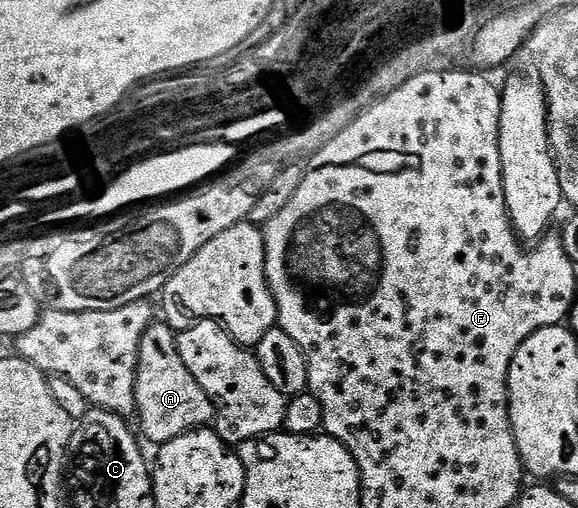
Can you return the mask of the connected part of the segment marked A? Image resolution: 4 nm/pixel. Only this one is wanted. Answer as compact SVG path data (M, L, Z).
M152 322L145 330L139 347L139 365L135 371L135 412L137 417L139 416L138 431L141 436L143 431L142 439L147 439L149 443L155 444L154 446L168 444L170 440L181 438L181 434L186 432L197 432L206 428L215 418L215 407L209 394L205 394L205 390L197 386L197 378L193 378L185 362L181 362L175 341L176 335L176 329L169 327L166 322Z

